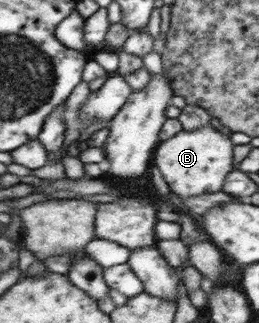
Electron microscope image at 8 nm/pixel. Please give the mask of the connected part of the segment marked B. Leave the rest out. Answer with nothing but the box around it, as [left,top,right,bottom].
[154,126,232,197]

